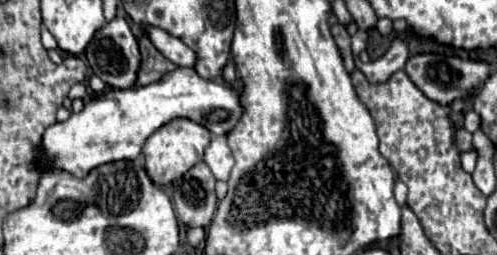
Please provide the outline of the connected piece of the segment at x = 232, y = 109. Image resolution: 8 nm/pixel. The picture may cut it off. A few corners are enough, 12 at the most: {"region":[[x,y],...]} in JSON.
{"region":[[178,67],[158,83],[106,89],[42,145],[86,177],[136,159],[172,119],[226,135],[238,93]]}

